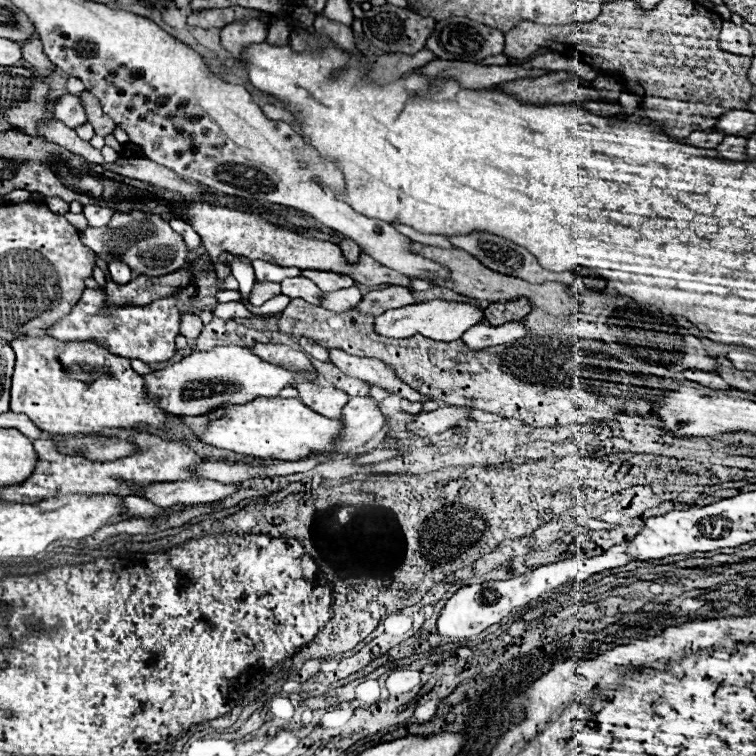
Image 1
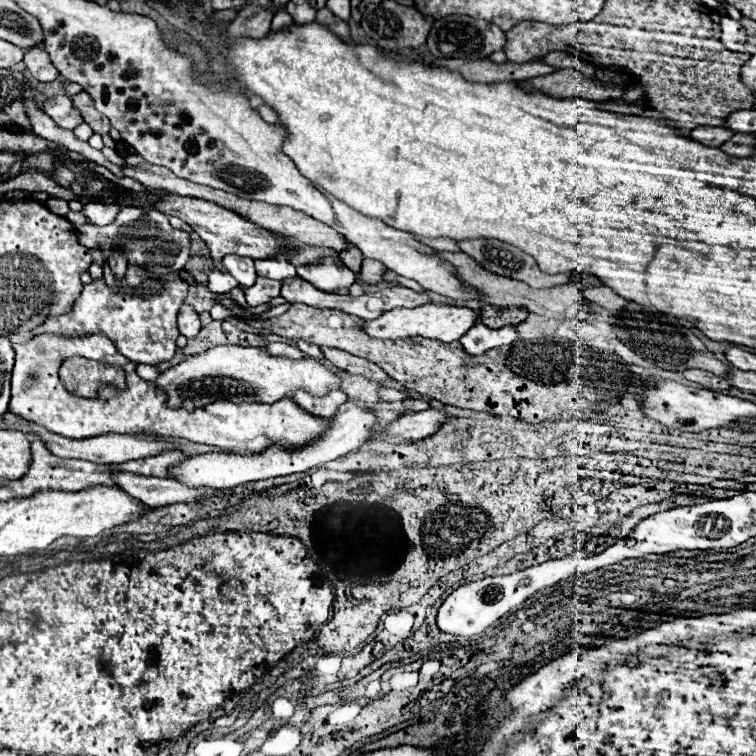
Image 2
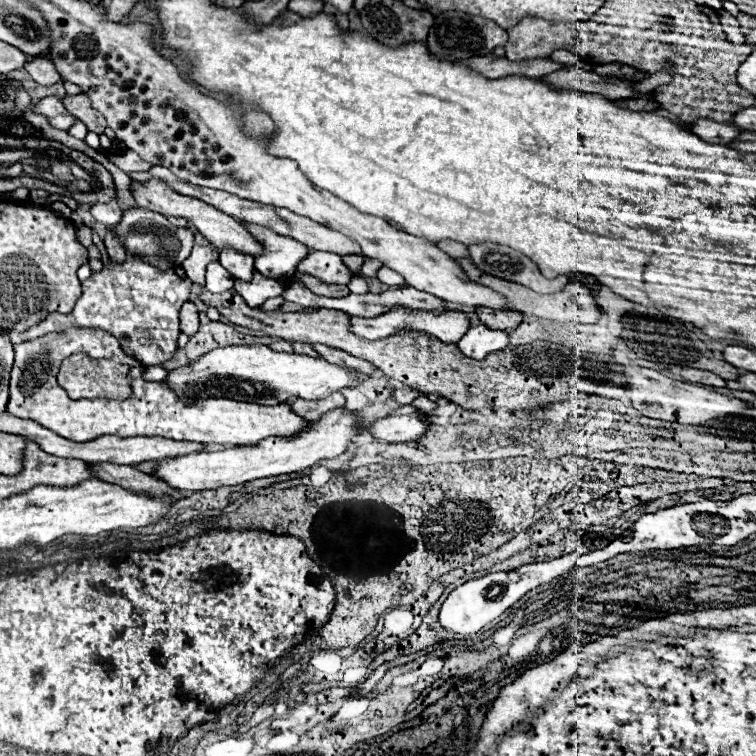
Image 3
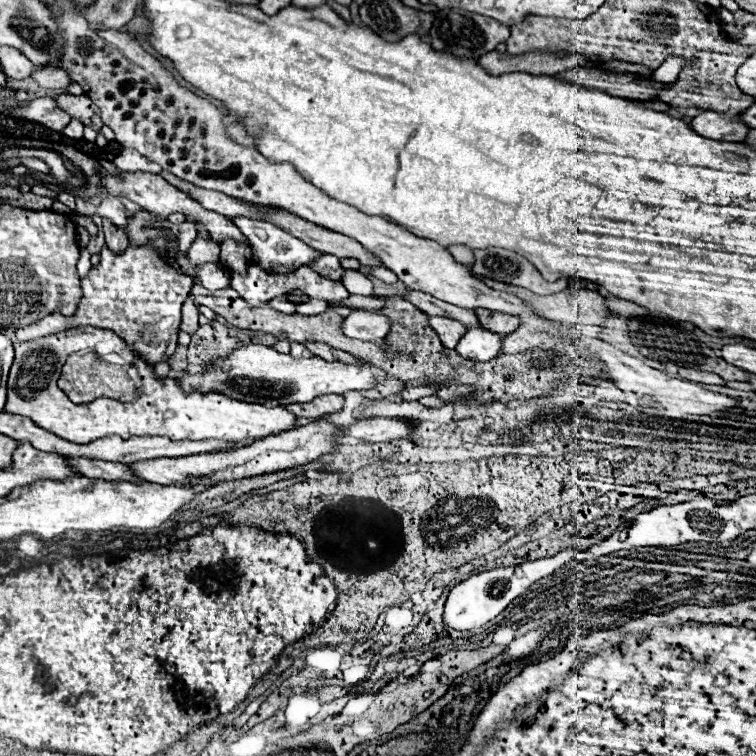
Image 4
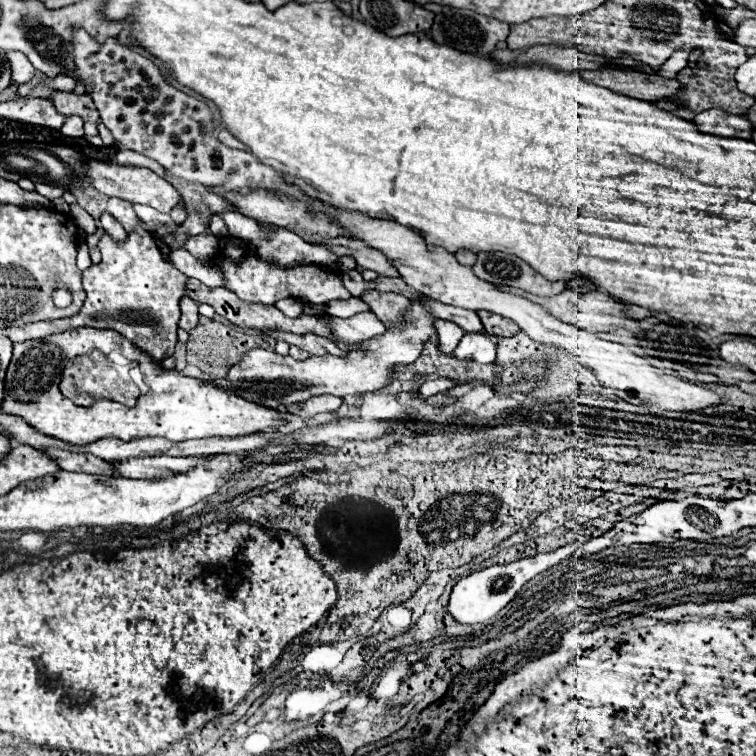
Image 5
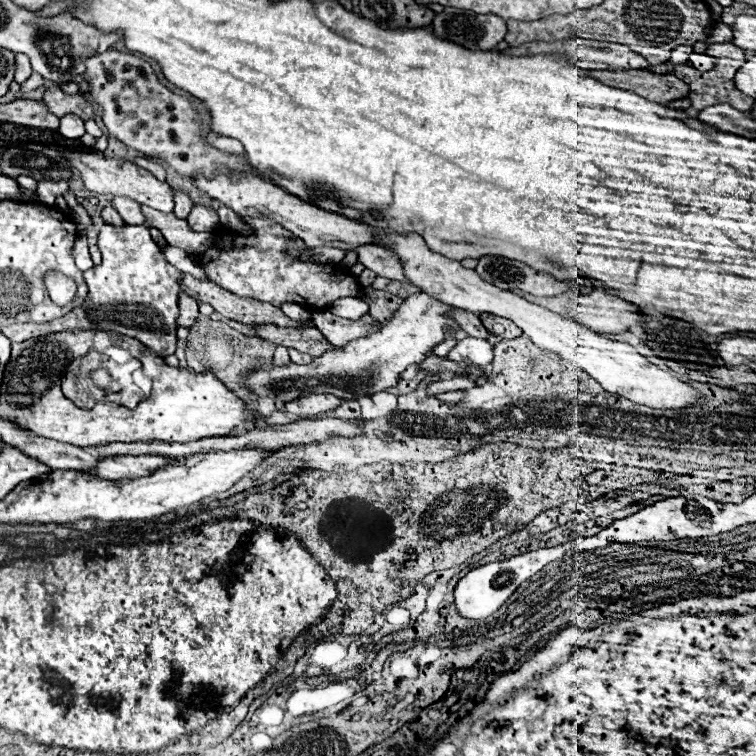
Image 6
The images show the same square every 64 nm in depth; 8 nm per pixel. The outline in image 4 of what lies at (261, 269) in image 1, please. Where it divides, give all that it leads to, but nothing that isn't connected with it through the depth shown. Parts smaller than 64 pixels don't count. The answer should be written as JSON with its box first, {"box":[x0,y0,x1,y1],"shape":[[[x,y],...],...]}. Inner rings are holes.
{"box":[232,218,318,274],"shape":[[[232,218],[232,222],[242,232],[246,232],[250,248],[254,252],[254,262],[258,262],[260,268],[270,274],[292,272],[318,258],[318,252],[314,248],[306,246],[304,242],[273,224],[249,218]]]}

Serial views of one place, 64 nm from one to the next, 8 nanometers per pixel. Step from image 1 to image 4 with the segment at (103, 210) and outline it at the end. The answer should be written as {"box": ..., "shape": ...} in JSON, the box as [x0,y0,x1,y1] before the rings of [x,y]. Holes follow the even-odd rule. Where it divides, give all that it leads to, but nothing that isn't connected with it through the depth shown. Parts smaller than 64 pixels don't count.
{"box":[96,196,130,226],"shape":[[[108,196],[106,200],[102,200],[102,204],[96,208],[96,214],[116,226],[126,226],[126,220],[130,218],[130,212],[124,208],[118,196]]]}

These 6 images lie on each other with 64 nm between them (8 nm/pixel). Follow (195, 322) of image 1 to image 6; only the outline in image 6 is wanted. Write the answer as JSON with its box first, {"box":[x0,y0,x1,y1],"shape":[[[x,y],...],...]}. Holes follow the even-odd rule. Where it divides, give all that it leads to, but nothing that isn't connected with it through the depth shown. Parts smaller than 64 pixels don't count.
{"box":[178,292,198,328],"shape":[[[184,292],[180,294],[178,302],[180,302],[178,326],[182,326],[182,328],[190,328],[190,326],[196,322],[196,318],[198,318],[198,302],[196,302],[196,300],[190,300],[190,296],[186,296]]]}

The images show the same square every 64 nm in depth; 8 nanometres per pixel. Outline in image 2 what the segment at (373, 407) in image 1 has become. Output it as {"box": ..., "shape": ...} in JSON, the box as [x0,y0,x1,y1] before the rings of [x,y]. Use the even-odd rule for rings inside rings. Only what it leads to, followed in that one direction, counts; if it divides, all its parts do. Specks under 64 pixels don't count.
{"box":[172,400,378,488],"shape":[[[348,400],[346,404],[342,404],[336,412],[336,416],[330,420],[330,428],[326,430],[326,434],[322,434],[322,438],[318,438],[314,444],[310,446],[302,446],[296,452],[288,452],[284,448],[272,446],[270,450],[262,452],[262,454],[202,454],[202,456],[190,456],[188,460],[184,460],[182,464],[172,468],[172,474],[176,480],[184,482],[186,486],[212,486],[212,488],[234,488],[246,482],[254,482],[254,480],[268,480],[268,478],[276,478],[276,476],[290,476],[290,474],[300,474],[306,470],[312,470],[316,466],[322,466],[324,462],[336,460],[340,456],[346,456],[350,452],[356,452],[360,446],[364,446],[372,434],[378,428],[378,418],[372,410],[356,406],[356,402]]]}

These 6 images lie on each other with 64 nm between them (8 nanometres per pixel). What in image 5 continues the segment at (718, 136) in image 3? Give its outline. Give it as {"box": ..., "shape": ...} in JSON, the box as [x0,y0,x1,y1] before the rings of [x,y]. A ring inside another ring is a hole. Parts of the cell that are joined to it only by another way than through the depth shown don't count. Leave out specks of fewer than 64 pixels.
{"box":[694,108,754,140],"shape":[[[710,108],[706,112],[696,114],[694,124],[698,124],[700,132],[710,132],[712,136],[726,136],[726,138],[750,140],[754,130],[754,126],[746,120],[746,116],[730,114],[720,108]]]}

